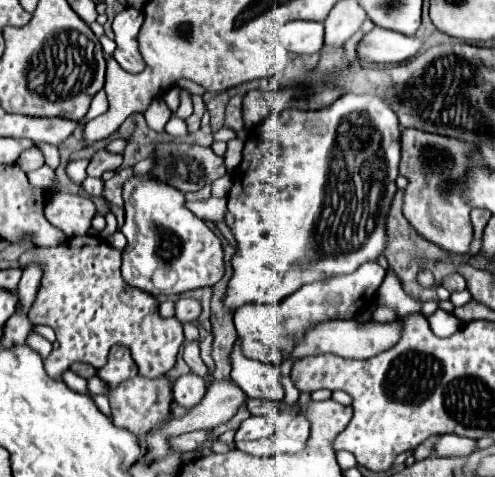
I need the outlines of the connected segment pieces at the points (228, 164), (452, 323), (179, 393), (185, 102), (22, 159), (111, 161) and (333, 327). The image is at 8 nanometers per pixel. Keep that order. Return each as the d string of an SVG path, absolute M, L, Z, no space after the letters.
M235 138L235 140L229 140L229 142L227 142L227 152L225 152L225 156L223 156L225 168L227 168L229 172L233 172L233 170L239 166L241 158L243 158L243 142L237 140L237 138Z
M437 310L437 312L435 312L433 316L429 316L427 320L429 320L429 324L431 324L431 330L433 330L437 336L451 336L451 334L455 334L455 332L463 326L463 322L461 322L457 316L453 316L453 314L445 312L445 310Z
M185 374L185 376L179 376L175 382L173 382L173 400L179 404L179 406L185 406L185 408L193 408L195 404L199 404L199 400L205 396L205 384L199 376L195 374Z
M181 90L181 104L179 104L179 112L177 116L179 118L189 118L193 112L193 106L191 106L191 96L187 90Z
M29 148L29 150L25 150L21 156L19 156L19 168L25 172L25 174L29 174L29 172L33 172L33 170L37 170L37 168L41 168L45 164L45 156L41 154L41 150L39 148Z
M101 150L91 158L91 164L87 167L87 176L101 178L101 174L107 170L115 172L121 166L121 160L123 160L121 154L109 154L107 150Z
M329 320L323 324L317 324L303 336L303 340L293 348L289 358L303 358L303 356L317 356L317 354L335 354L341 358L355 358L355 360L367 360L371 356L377 356L379 352L389 350L399 342L403 324L401 320L393 322L357 322L357 320Z

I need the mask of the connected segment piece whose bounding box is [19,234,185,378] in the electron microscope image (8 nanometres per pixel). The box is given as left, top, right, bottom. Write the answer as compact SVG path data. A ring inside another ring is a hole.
M87 234L87 236L79 236L79 238L69 238L55 248L33 246L21 254L19 264L39 264L43 268L43 278L41 278L35 302L29 308L29 320L35 324L45 324L45 326L53 328L57 334L57 348L45 360L45 370L49 376L61 378L61 372L69 370L69 366L73 362L85 362L99 370L107 362L109 348L115 344L123 344L123 346L131 348L139 376L159 378L175 366L177 352L185 342L181 322L175 318L167 318L167 320L161 318L157 312L159 302L155 300L155 296L147 294L139 288L135 290L123 282L121 252L115 250L111 244L107 244L103 238Z

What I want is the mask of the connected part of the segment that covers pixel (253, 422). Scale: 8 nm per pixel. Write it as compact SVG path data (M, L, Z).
M251 416L235 432L235 442L239 442L239 440L259 440L259 438L265 438L269 434L271 434L271 426L269 426L267 418L265 416Z

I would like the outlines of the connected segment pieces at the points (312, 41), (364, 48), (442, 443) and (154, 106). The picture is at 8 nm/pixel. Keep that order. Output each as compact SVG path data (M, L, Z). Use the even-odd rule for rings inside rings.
M295 20L279 30L281 44L295 54L315 54L323 48L323 24Z
M375 26L367 32L359 46L357 56L365 62L375 64L399 64L413 58L421 48L421 40L415 36L403 36L399 32L391 32Z
M443 434L435 444L437 456L469 456L477 450L477 440L463 438L457 434Z
M157 96L143 114L145 114L147 124L149 124L155 132L163 132L165 124L167 124L169 118L171 118L171 110L167 108L167 104L163 102L161 96Z

